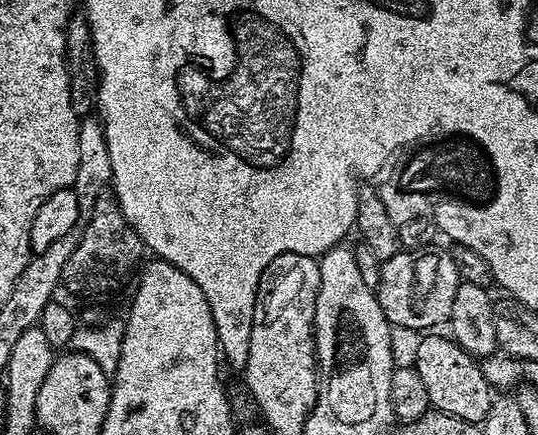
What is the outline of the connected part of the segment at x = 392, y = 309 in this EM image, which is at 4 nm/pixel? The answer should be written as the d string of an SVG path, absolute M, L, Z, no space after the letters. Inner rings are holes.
M400 250L396 256L382 261L381 278L377 295L379 305L385 314L385 318L393 326L399 324L403 328L427 328L423 330L435 330L438 324L446 325L453 314L453 300L457 298L457 290L461 283L457 266L453 264L450 254L438 256L432 250Z

